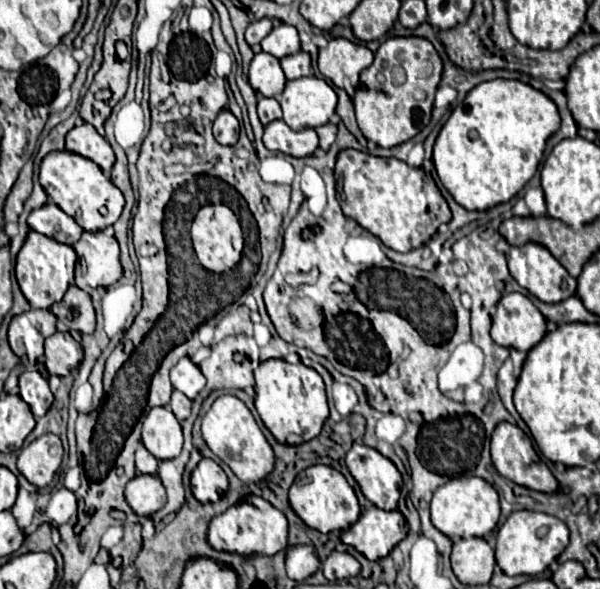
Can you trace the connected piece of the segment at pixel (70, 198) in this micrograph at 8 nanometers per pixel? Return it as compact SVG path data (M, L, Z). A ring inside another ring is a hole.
M54 151L42 159L40 165L40 185L48 193L48 197L62 207L72 219L78 219L78 225L84 231L102 231L108 225L114 225L124 209L122 191L100 171L96 163L82 155L74 155L70 151ZM100 207L106 207L108 213L102 215Z

